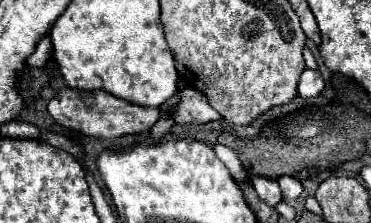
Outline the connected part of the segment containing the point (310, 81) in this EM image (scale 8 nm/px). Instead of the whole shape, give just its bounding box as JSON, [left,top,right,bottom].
[298,69,326,99]

